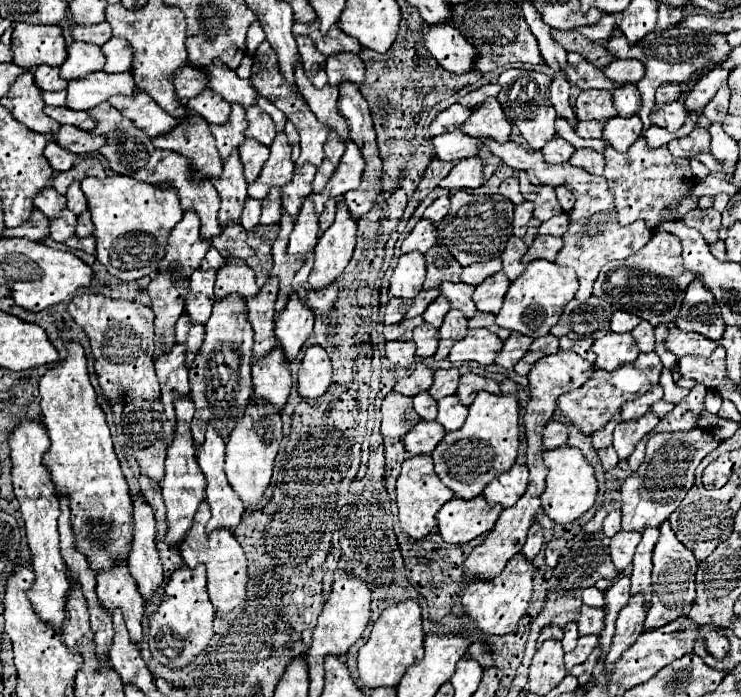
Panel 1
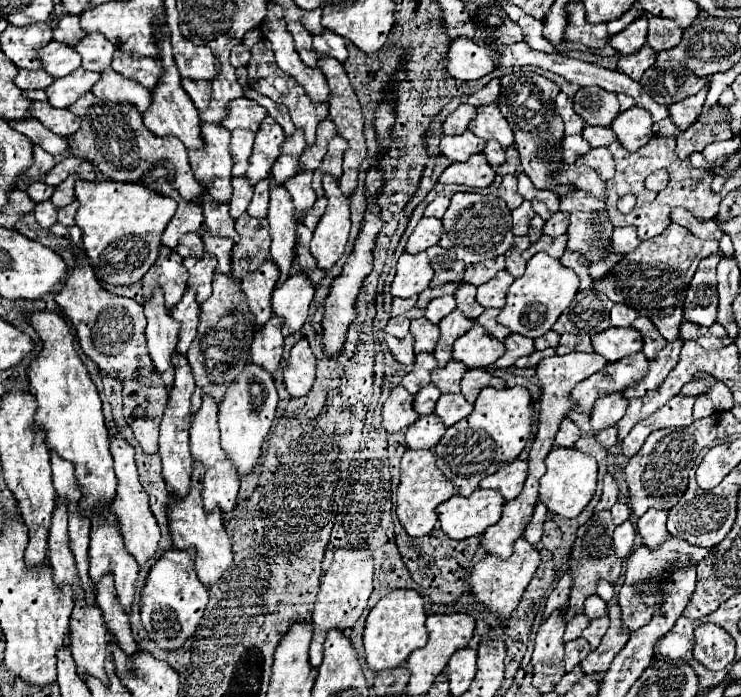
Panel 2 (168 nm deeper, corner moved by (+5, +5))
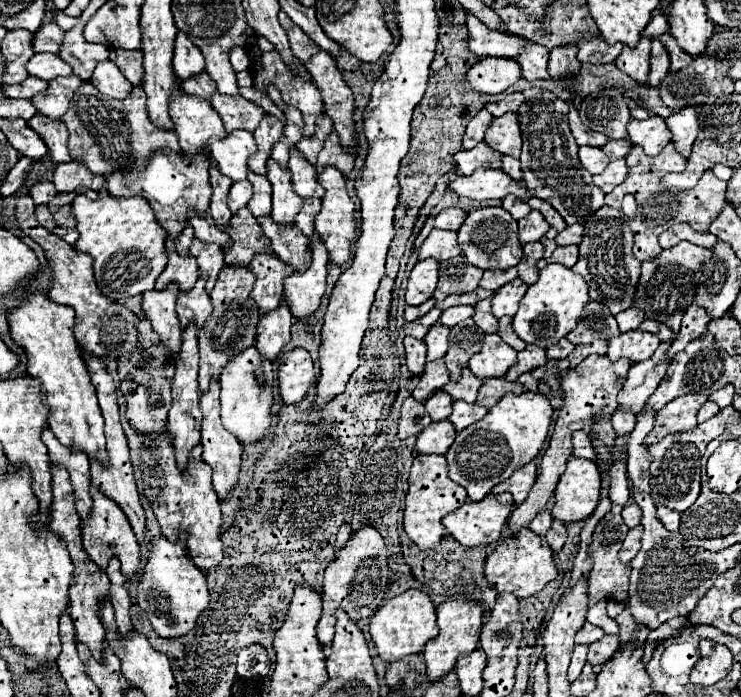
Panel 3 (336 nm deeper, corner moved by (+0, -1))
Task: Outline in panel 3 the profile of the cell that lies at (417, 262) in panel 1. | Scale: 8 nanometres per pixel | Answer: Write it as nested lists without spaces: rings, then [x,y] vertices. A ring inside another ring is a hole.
[[[435,259],[419,261],[413,267],[405,293],[407,305],[421,305],[433,297],[433,291],[437,287],[437,273],[439,273],[439,261]]]

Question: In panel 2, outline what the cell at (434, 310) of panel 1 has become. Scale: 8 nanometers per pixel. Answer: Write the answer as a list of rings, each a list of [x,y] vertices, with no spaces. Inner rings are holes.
[[[444,295],[444,297],[438,297],[438,299],[432,299],[428,305],[426,305],[426,319],[430,323],[438,323],[442,317],[446,317],[452,309],[456,309],[456,303],[454,303],[454,297],[452,295]]]

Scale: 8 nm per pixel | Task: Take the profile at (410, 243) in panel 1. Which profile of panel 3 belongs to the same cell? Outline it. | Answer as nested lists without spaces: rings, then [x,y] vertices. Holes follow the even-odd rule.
[[[433,229],[419,249],[419,261],[429,259],[429,257],[433,257],[437,261],[447,261],[457,255],[461,255],[461,249],[459,249],[455,231]]]

